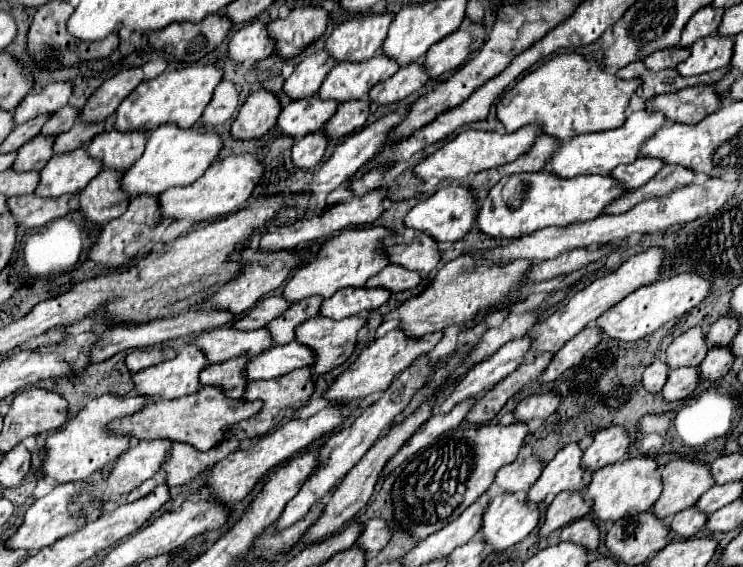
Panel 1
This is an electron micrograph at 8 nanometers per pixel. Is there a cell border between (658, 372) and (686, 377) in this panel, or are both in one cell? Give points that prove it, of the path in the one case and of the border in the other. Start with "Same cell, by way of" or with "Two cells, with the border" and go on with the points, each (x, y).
Two cells, with the border (661, 393), (661, 391), (664, 389), (664, 386), (666, 385), (666, 382), (668, 381), (668, 376), (671, 372), (671, 369)

